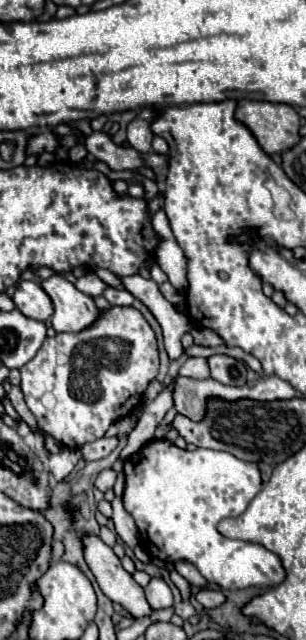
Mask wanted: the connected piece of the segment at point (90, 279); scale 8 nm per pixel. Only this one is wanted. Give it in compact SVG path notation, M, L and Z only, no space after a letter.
M85 273L83 277L79 277L75 281L75 287L81 291L81 293L87 293L89 297L99 297L103 293L103 289L107 287L95 273Z

